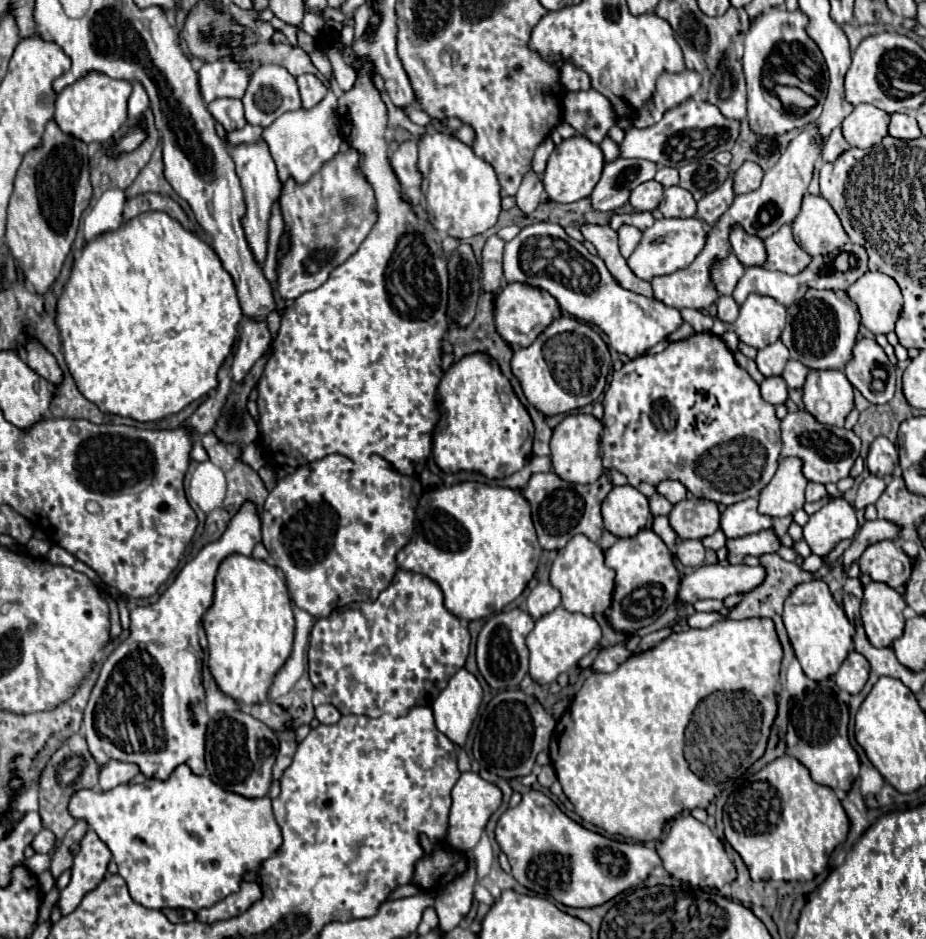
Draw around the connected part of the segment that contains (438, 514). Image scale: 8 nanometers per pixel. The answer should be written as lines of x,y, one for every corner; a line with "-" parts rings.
474,481
452,487
438,487
422,495
416,507
414,535
410,543
396,555
400,569
430,577
444,591
446,609
462,621
484,619
510,605
534,577
540,559
540,545
532,525
528,501
520,491
480,485

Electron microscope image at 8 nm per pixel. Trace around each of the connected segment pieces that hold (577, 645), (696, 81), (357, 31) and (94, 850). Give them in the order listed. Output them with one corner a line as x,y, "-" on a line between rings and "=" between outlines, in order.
564,607
554,609
554,613
538,619
536,627
526,637
526,645
530,649
530,677
538,685
552,683
560,673
574,669
574,665
578,665
578,661
598,645
600,637
602,631
592,617
586,617
582,613
570,613
=
688,69
678,73
678,75
662,73
662,77
656,83
654,97
650,99
650,103
644,109
638,111
632,125
638,129
644,129
644,127
658,123
668,109
694,97
700,89
700,81
702,81
700,73
688,71
=
367,3
360,6
354,14
354,40
353,43
362,36
370,18
370,9
=
88,831
84,839
80,841
80,851
74,855
72,863
72,879
70,883
60,891
58,907
62,915
72,913
82,897
102,881
106,875
108,861
112,859
112,853
104,841
94,831

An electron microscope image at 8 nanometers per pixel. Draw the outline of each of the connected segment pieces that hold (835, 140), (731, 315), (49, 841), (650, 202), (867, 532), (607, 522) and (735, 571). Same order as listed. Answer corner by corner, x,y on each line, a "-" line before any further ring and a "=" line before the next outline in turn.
834,129
830,133
830,137
826,139
824,143
824,151
822,151
822,159
824,161
834,161
838,155
842,155
846,149
850,149
850,145
846,143
844,135
842,135
842,129
=
726,295
720,297
716,309
718,309
718,319
724,321
724,323
732,323
738,317
738,311
740,311
738,303
732,297
726,297
=
42,829
42,831
34,837
34,841
32,841
32,849
34,849
36,853
48,853
48,851
54,847
54,841
56,841
54,833
48,831
48,829
=
646,181
632,191
630,205
636,211
654,211
662,201
662,193
664,193
664,187
658,185
658,181
=
876,519
876,521
866,521
860,531
856,533
852,545
842,553
842,567
844,567
844,573
848,573
850,565
854,561
858,561
858,557
864,553
864,549
872,543
878,543
882,539
896,539
896,525
894,523
888,523
888,521
882,521
882,519
=
632,485
612,487
602,501
602,523
616,537
634,537
650,521
648,499
=
702,565
690,575
684,575
678,589
678,601
684,605
694,605
700,599
726,599
734,593
748,593
756,585
762,583
762,577
766,577
764,569
760,565
746,567
746,565

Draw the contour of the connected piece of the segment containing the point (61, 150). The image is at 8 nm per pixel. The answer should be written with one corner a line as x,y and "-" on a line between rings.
56,121
46,125
42,141
30,153
26,153
14,183
14,193
8,203
8,225
6,225
6,239
12,257
18,263
18,269
26,283
34,287
36,293
46,293
48,287
56,281
66,255
74,243
80,215
88,207
92,197
92,183
90,183
90,155
88,145
72,135
62,133

